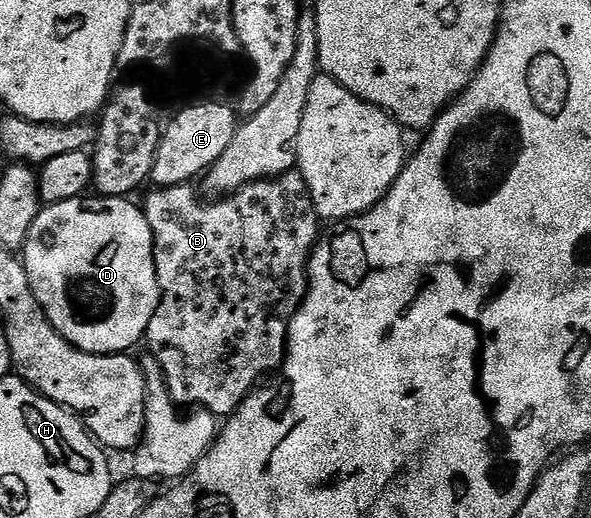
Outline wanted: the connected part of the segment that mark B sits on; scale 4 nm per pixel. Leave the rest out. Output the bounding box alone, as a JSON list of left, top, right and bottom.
[142,169,322,417]

